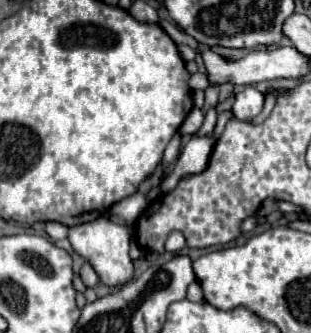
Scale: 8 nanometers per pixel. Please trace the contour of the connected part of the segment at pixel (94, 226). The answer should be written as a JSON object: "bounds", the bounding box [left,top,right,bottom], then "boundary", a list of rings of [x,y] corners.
{"bounds":[69,217,135,287],"boundary":[[[99,217],[91,223],[71,227],[69,241],[71,241],[73,249],[93,265],[93,269],[97,271],[103,285],[121,287],[133,279],[135,267],[133,267],[133,261],[129,257],[129,233],[127,233],[125,225],[117,225],[111,219]]]}

